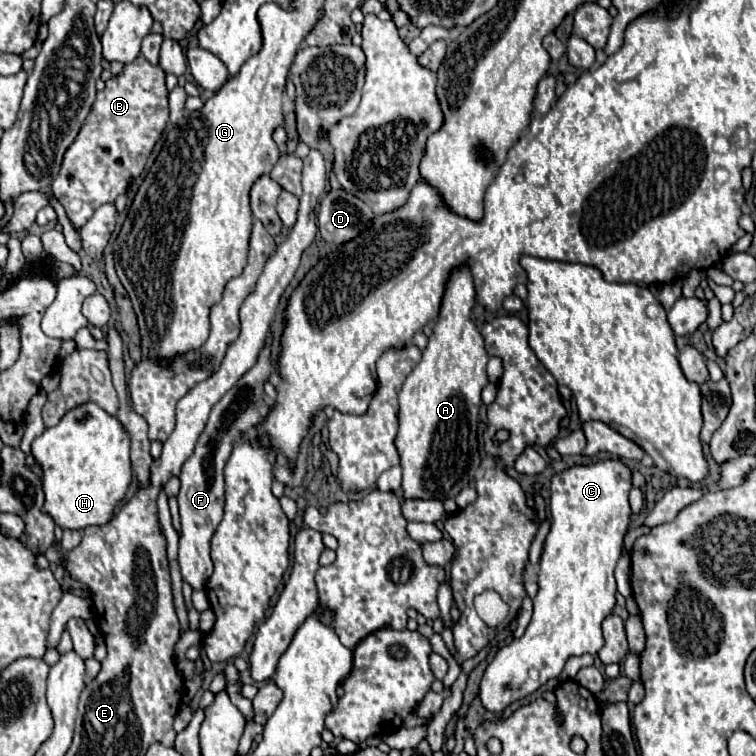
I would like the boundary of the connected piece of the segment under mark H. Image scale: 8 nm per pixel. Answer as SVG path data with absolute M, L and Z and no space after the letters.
M84 402L72 410L68 410L62 420L46 428L40 436L32 440L32 454L36 462L42 464L42 482L44 482L44 512L54 518L54 522L62 528L70 530L82 530L86 526L94 524L106 524L118 502L126 496L126 490L132 480L132 468L130 468L130 434L124 430L122 422L104 412L98 404Z

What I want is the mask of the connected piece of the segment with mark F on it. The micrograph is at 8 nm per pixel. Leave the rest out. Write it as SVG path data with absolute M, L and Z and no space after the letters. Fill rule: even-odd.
M268 344L258 356L258 362L252 370L248 370L224 396L222 400L212 408L208 424L196 444L194 454L184 462L180 472L180 494L178 494L178 506L180 506L180 518L182 518L182 536L180 536L180 554L178 564L184 582L188 582L194 590L204 590L206 580L214 572L214 564L210 560L210 538L216 532L220 520L222 520L222 508L224 508L224 478L222 468L232 452L232 448L238 442L244 442L248 432L254 428L254 424L260 420L260 408L264 404L264 390L262 384L272 374L270 364L270 348Z

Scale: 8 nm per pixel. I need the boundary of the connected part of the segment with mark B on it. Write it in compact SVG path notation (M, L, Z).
M138 56L134 62L124 64L122 74L106 80L106 88L96 94L96 102L76 140L66 150L60 172L52 182L52 194L66 208L76 230L92 218L98 206L126 194L132 180L144 170L168 122L168 88L164 78L166 74L160 66L152 66L144 56Z

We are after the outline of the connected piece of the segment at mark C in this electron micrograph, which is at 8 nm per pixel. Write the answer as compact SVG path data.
M604 460L592 466L574 466L552 478L552 528L544 542L544 552L538 572L538 594L534 596L534 614L524 634L512 644L498 650L480 682L480 700L488 712L504 712L506 706L518 702L548 680L558 678L570 656L596 654L604 646L600 624L616 604L614 568L622 556L622 538L630 524L628 492L632 488L630 468L620 460Z

